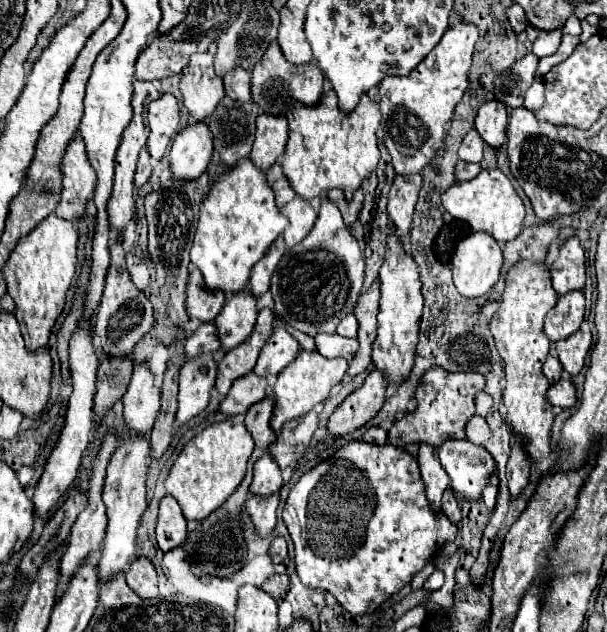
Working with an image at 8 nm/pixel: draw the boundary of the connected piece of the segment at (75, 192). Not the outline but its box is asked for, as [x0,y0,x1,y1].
[55,138,97,222]

